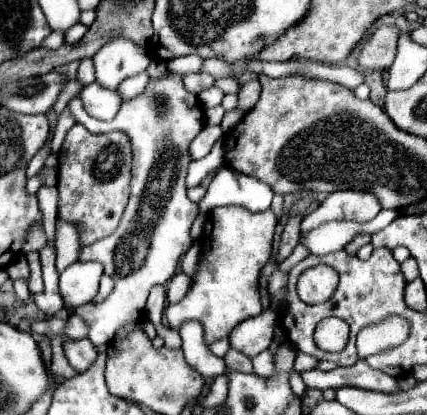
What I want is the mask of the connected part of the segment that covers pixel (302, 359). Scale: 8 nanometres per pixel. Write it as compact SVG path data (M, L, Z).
M297 351L293 369L296 372L315 369L319 360L313 356Z

